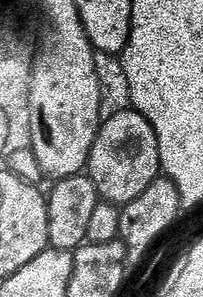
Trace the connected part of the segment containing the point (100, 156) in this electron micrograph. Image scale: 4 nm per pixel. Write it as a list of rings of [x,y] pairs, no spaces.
[[[133,108],[103,122],[90,151],[86,173],[94,179],[94,187],[98,187],[101,198],[112,205],[123,207],[138,199],[162,173],[158,139],[152,124]]]

